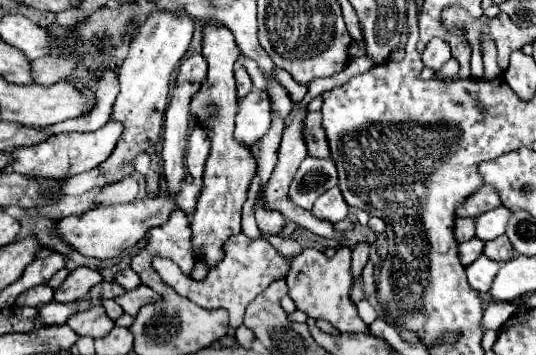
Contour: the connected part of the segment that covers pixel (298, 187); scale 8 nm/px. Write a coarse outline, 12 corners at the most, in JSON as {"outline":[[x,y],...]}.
{"outline":[[306,157],[288,197],[310,211],[336,185],[332,159]]}

